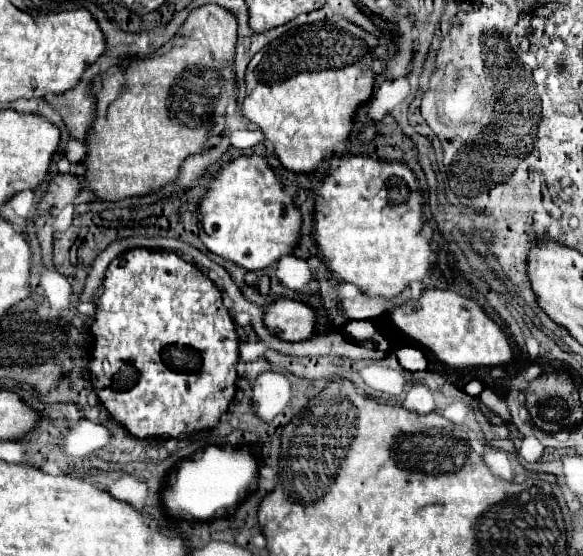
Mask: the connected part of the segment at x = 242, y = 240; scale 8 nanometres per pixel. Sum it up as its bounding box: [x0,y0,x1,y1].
[201,155,301,271]

